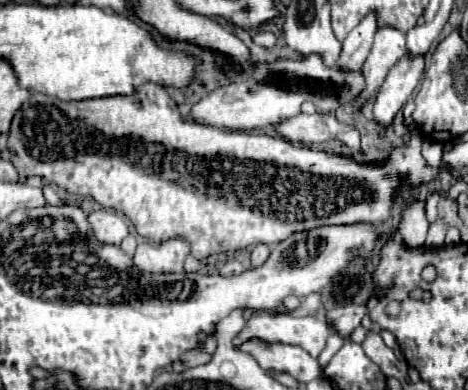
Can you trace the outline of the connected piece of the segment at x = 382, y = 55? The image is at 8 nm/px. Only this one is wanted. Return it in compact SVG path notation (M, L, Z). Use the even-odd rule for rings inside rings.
M383 27L375 33L373 49L361 69L363 77L365 77L365 89L353 99L355 105L363 107L377 95L377 89L385 81L389 69L403 55L405 55L405 33L395 31L391 27Z

